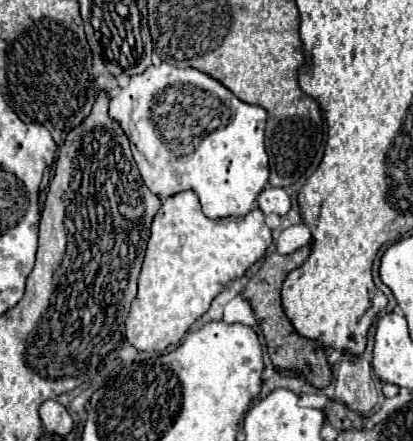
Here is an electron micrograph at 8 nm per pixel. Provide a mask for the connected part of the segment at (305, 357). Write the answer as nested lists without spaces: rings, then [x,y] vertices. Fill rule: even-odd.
[[[312,243],[300,247],[298,251],[290,253],[290,255],[280,255],[280,253],[272,253],[266,257],[264,265],[258,269],[258,273],[248,281],[246,285],[246,291],[244,291],[244,297],[252,303],[252,309],[254,309],[254,315],[262,327],[262,333],[264,333],[264,339],[266,339],[266,347],[268,347],[268,353],[270,353],[270,359],[272,363],[276,365],[276,369],[280,371],[286,371],[286,369],[296,369],[298,373],[304,373],[306,379],[322,389],[326,385],[330,385],[332,381],[332,365],[328,363],[326,359],[326,349],[320,347],[318,341],[314,339],[306,339],[298,333],[294,333],[294,325],[290,323],[290,319],[286,317],[284,313],[284,307],[282,307],[282,297],[280,297],[280,291],[282,291],[282,283],[284,279],[288,277],[290,271],[294,271],[296,267],[300,267],[308,255],[310,255],[310,249],[312,249]]]

